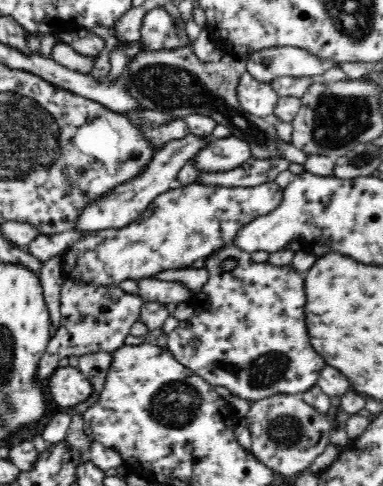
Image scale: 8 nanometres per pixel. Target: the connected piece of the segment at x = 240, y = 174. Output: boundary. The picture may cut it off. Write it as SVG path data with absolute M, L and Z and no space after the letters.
M253 156L237 169L207 173L199 171L199 182L221 187L255 187L263 183L275 182L276 176L288 169L290 160L285 157L255 159Z

